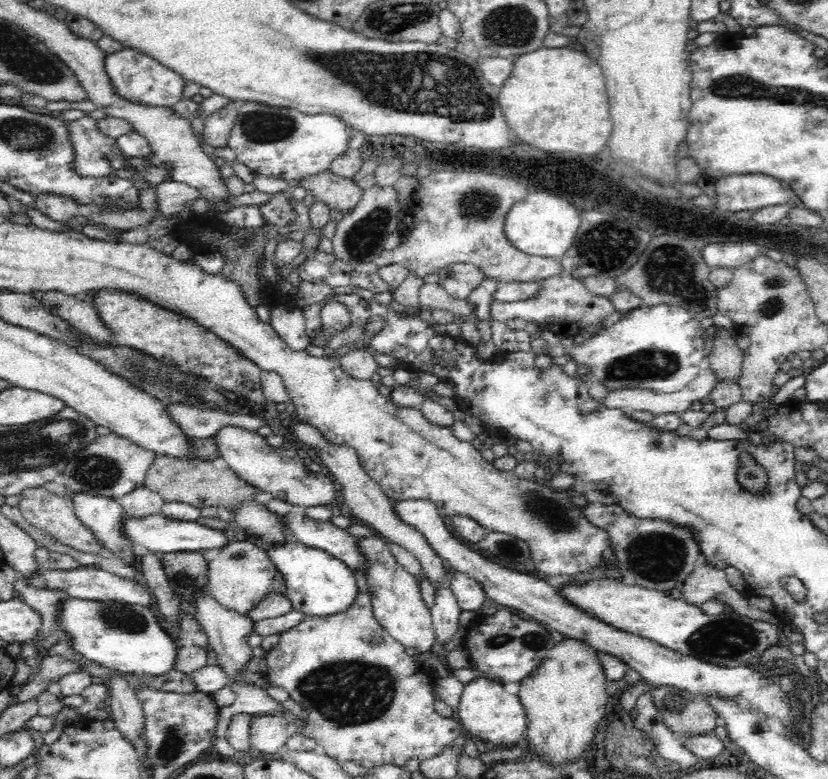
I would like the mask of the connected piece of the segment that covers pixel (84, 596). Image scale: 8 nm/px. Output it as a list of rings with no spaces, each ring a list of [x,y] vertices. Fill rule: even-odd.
[[[84,565],[70,570],[51,570],[46,568],[37,568],[37,571],[24,576],[24,580],[28,586],[37,589],[58,589],[64,591],[71,598],[80,600],[100,600],[106,602],[114,600],[115,602],[126,602],[128,604],[140,604],[150,609],[152,599],[150,591],[144,590],[144,586],[140,582],[130,581],[117,576],[114,573],[104,571],[98,566]]]

